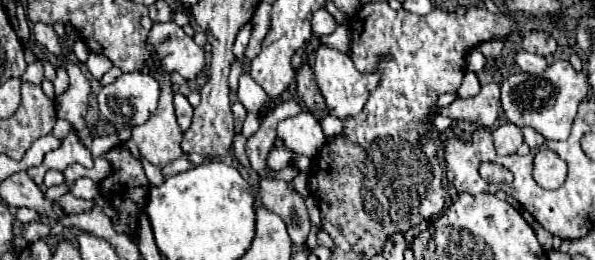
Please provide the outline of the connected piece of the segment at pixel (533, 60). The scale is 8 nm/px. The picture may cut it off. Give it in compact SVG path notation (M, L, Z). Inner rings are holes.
M525 50L521 52L515 52L513 54L513 64L521 70L521 72L527 72L527 74L539 74L547 68L547 60L543 56L537 56L537 54L529 54Z

